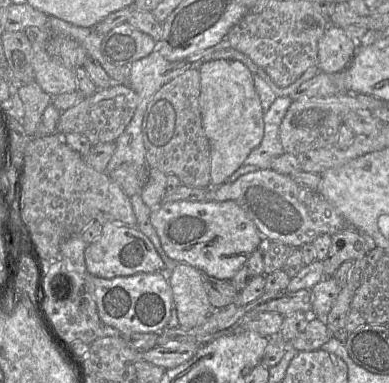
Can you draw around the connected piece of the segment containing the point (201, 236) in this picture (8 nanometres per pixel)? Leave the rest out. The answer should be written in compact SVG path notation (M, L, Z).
M177 201L152 209L150 222L165 253L178 263L191 265L217 279L234 277L266 237L234 201Z

